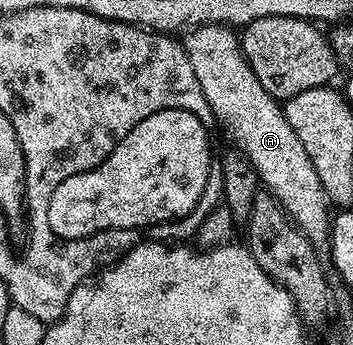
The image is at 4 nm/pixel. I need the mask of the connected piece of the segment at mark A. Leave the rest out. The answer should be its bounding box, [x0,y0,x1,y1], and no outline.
[181,23,333,252]

